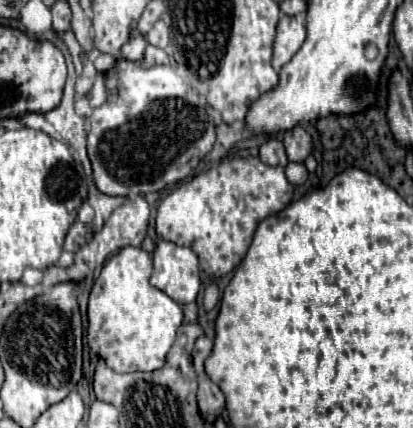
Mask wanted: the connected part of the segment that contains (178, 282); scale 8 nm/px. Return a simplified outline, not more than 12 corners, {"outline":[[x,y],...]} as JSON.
{"outline":[[160,240],[150,284],[178,304],[200,290],[190,248]]}

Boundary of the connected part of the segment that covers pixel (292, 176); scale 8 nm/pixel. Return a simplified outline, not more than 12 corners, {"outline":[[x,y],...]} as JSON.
{"outline":[[290,162],[286,176],[292,184],[304,184],[308,170],[302,162]]}

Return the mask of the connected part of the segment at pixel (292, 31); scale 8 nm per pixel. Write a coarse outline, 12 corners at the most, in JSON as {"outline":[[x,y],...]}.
{"outline":[[282,14],[274,40],[276,72],[300,50],[306,28]]}

